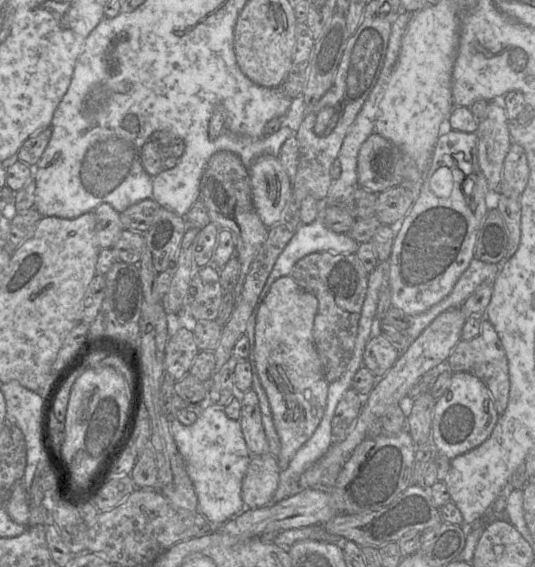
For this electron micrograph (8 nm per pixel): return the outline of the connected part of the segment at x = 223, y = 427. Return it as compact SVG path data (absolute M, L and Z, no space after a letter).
M208 405L192 425L186 426L178 419L171 418L169 427L193 483L198 510L205 519L211 525L220 527L244 512L246 506L241 497L241 487L252 455L247 448L239 420L228 418L223 406Z

